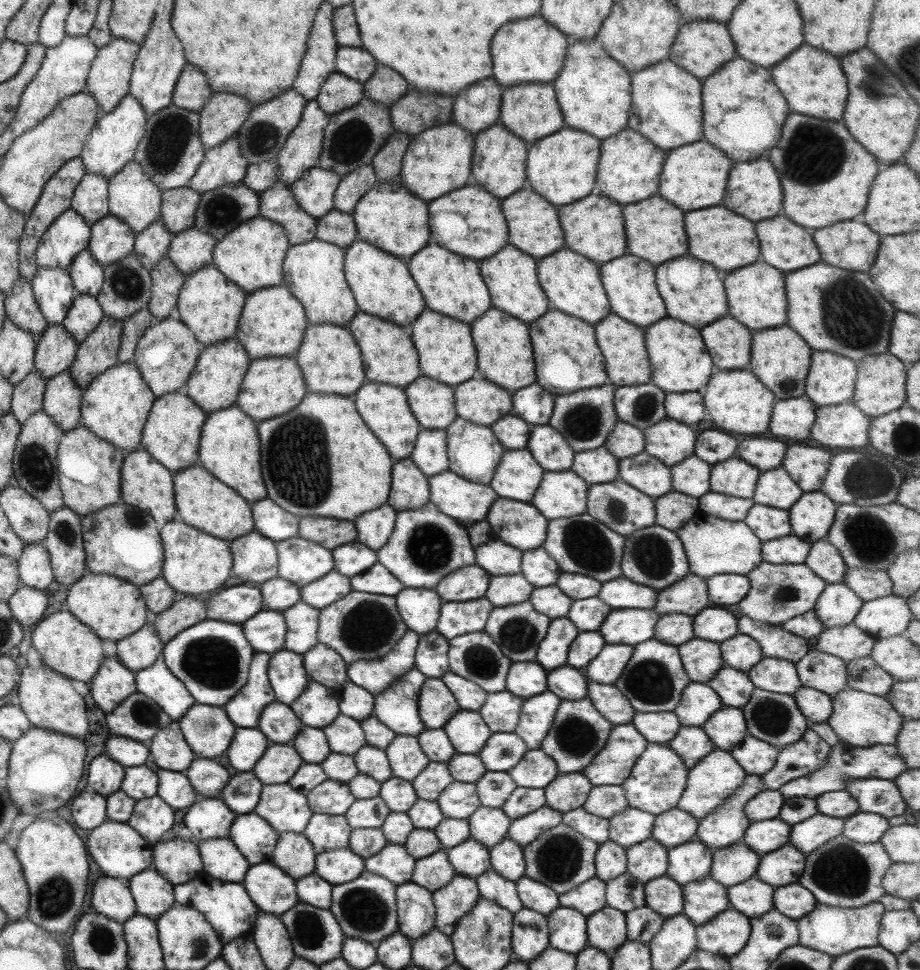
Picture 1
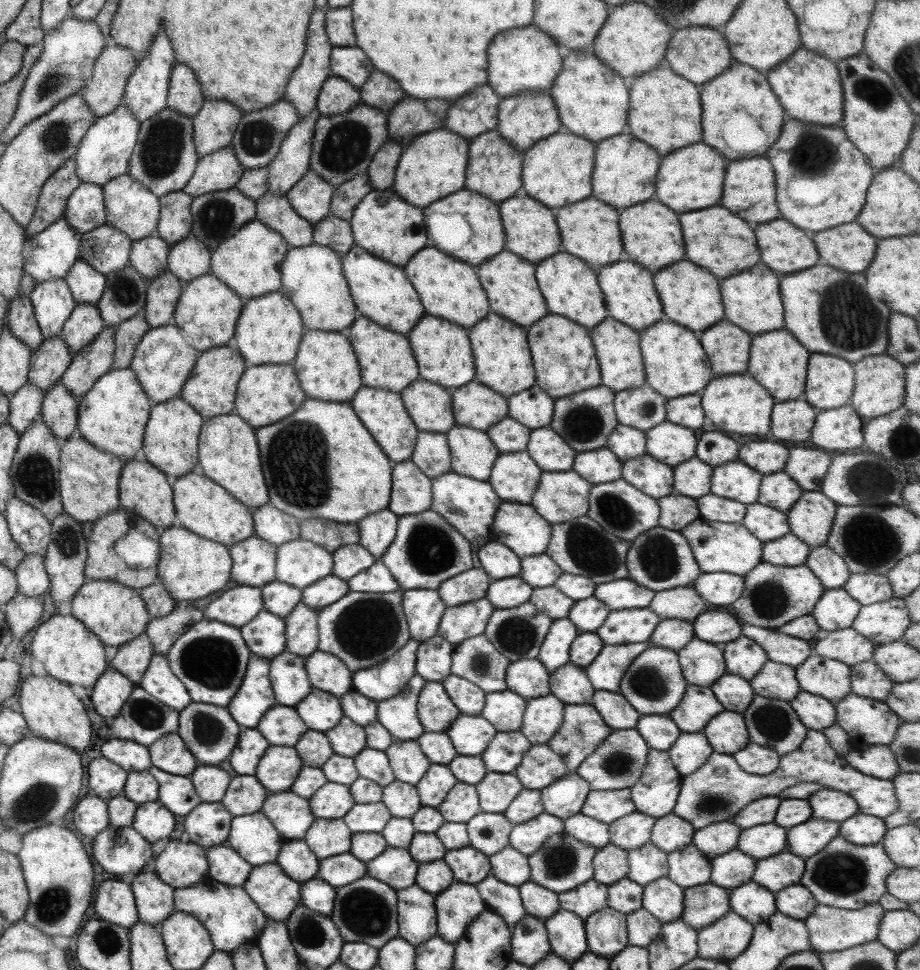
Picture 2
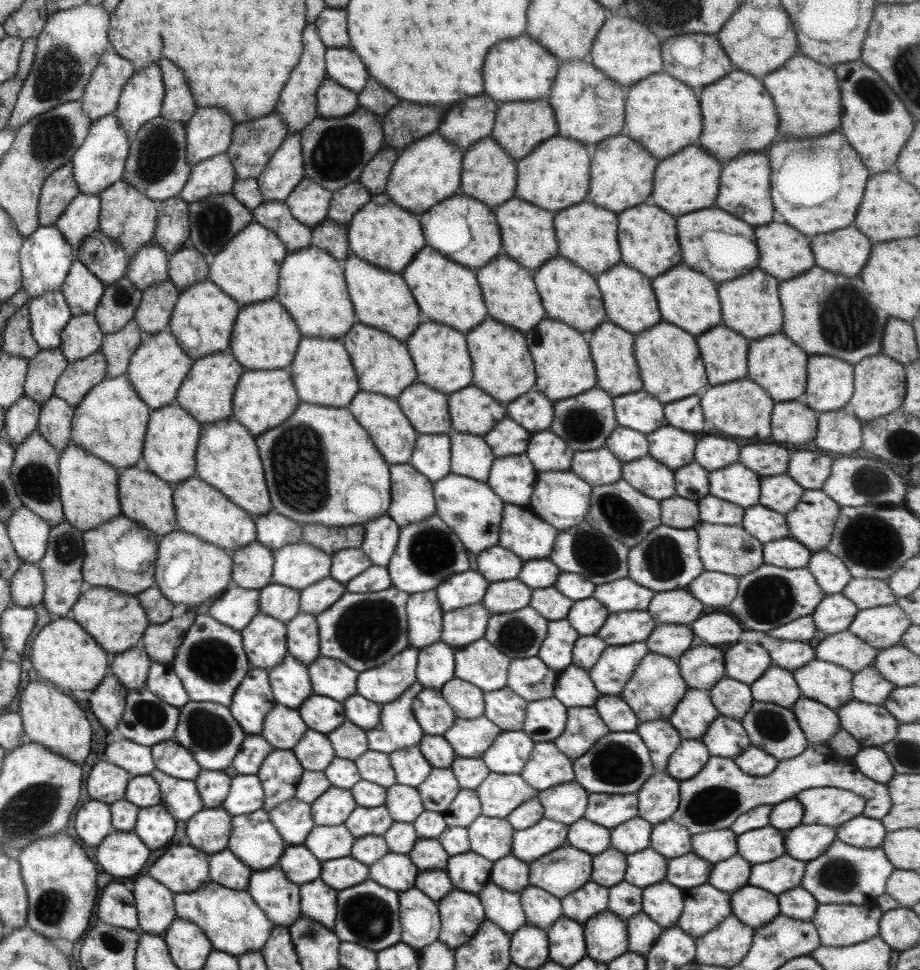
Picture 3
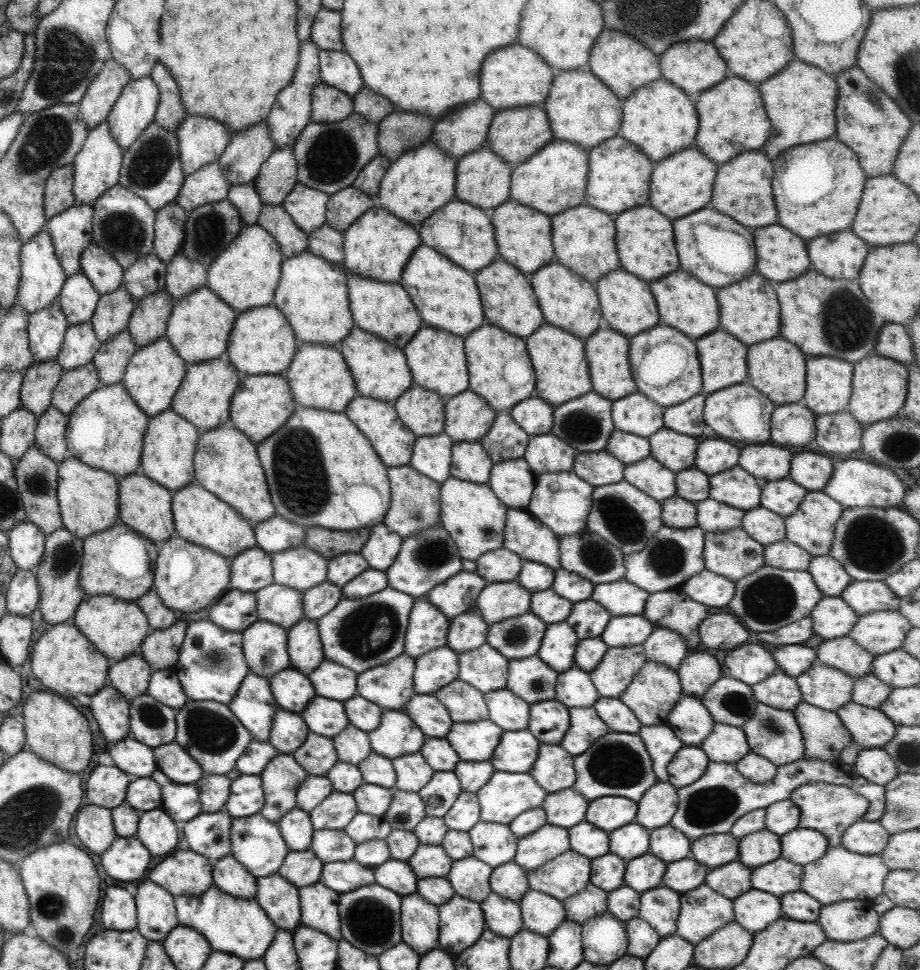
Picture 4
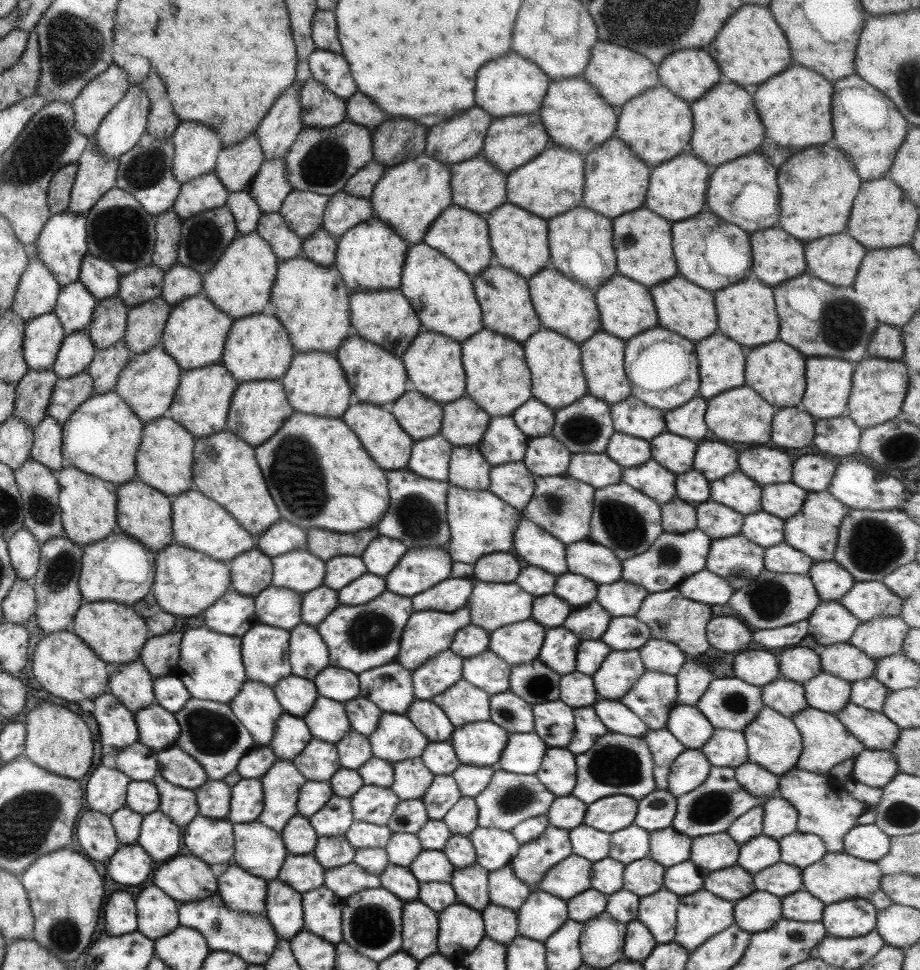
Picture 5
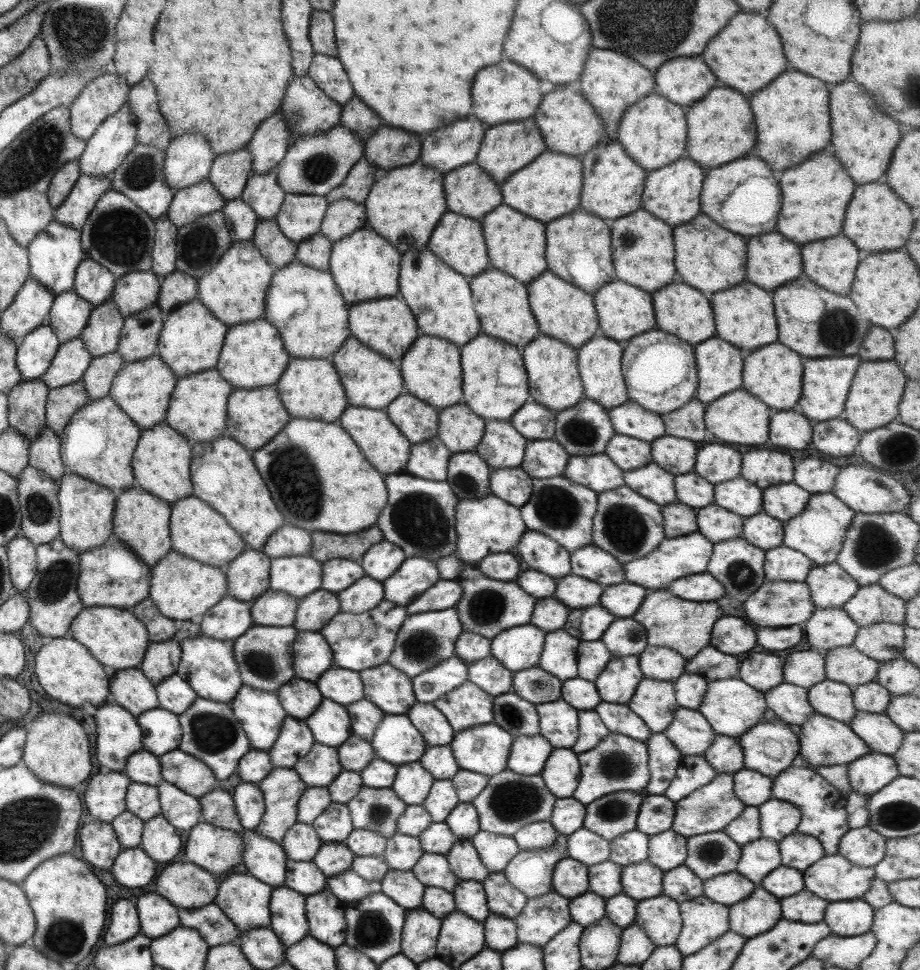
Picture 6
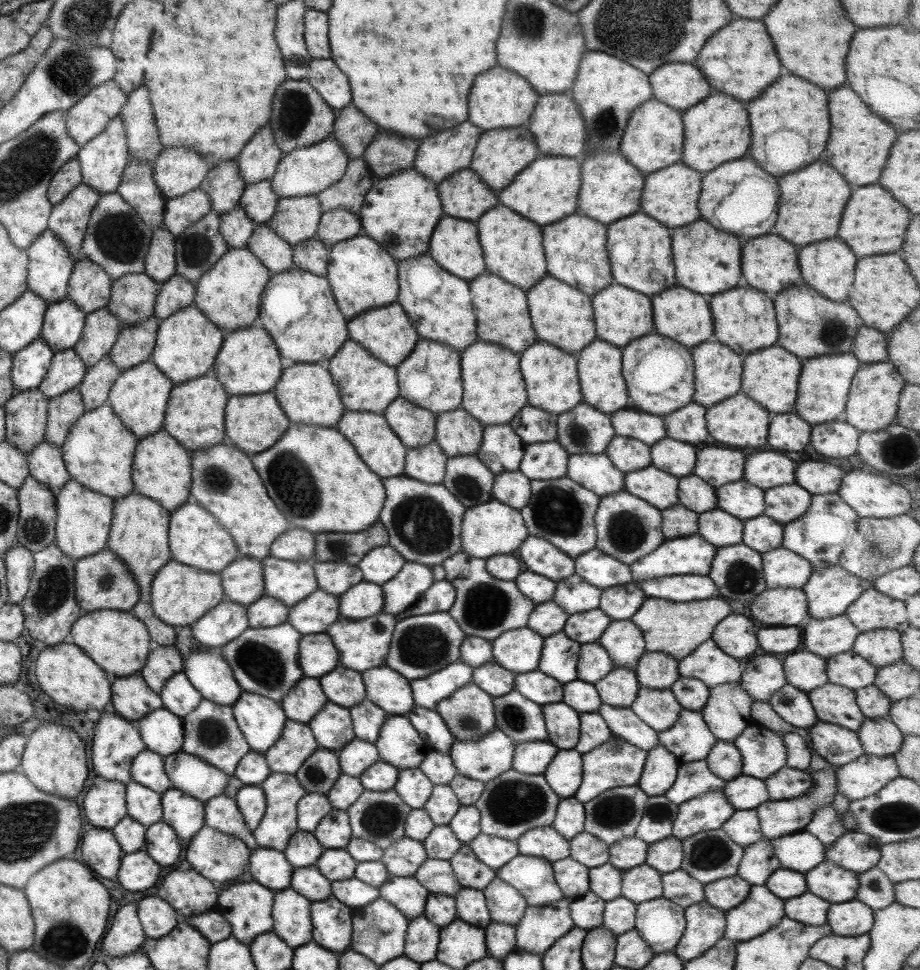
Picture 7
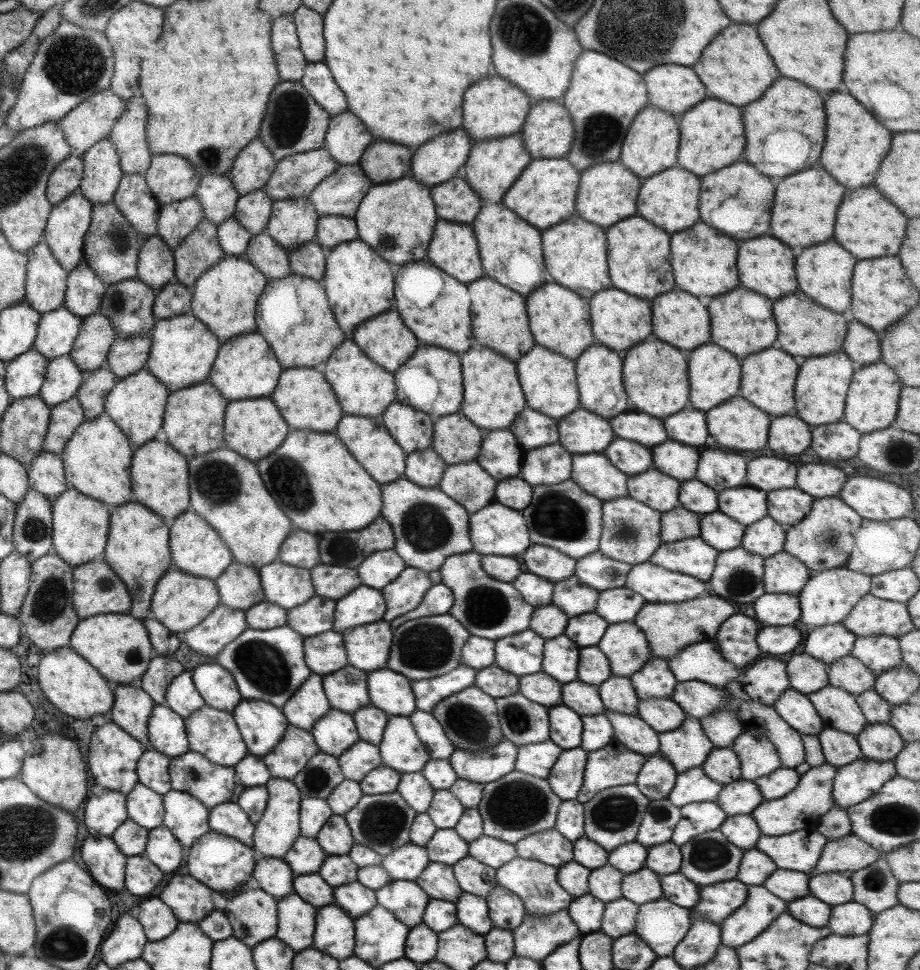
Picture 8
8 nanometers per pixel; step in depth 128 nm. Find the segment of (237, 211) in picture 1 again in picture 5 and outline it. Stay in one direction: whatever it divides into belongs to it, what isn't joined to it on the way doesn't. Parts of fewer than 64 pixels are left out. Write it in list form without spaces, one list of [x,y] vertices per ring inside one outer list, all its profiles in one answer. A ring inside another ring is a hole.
[[[223,206],[200,212],[182,220],[177,243],[176,262],[202,275],[211,270],[227,245],[237,236],[233,215]]]

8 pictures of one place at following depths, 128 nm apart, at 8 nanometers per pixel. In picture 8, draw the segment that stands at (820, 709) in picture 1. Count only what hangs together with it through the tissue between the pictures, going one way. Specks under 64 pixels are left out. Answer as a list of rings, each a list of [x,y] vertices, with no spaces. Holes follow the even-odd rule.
[[[824,727],[817,736],[825,763],[830,764],[831,767],[843,767],[862,758],[854,735]]]

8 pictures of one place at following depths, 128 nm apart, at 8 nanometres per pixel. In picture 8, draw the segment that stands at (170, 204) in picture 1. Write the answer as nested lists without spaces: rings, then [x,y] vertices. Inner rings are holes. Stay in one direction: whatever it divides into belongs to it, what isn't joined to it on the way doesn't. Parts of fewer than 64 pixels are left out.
[[[156,234],[148,237],[137,255],[137,280],[154,292],[174,281],[174,258],[169,248]]]

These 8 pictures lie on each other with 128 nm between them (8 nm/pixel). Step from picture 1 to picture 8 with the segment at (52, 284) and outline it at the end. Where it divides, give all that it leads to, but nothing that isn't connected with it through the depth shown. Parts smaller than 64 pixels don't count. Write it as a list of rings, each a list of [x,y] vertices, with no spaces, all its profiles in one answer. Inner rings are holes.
[[[32,347],[5,363],[5,387],[11,400],[38,394],[40,386],[43,384],[47,362]]]

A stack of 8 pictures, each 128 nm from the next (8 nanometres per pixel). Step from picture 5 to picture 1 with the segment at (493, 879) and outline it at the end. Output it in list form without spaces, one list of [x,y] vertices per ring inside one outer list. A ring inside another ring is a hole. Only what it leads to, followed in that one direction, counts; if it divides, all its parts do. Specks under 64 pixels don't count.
[[[505,837],[499,844],[488,850],[490,868],[505,880],[516,882],[524,876],[525,863],[521,846]]]

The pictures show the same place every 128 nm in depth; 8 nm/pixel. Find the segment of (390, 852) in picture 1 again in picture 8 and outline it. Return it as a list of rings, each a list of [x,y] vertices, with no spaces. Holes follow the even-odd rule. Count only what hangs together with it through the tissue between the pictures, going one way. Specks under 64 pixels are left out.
[[[390,880],[374,893],[376,904],[391,912],[408,929],[422,923],[422,916],[430,898],[414,881]]]

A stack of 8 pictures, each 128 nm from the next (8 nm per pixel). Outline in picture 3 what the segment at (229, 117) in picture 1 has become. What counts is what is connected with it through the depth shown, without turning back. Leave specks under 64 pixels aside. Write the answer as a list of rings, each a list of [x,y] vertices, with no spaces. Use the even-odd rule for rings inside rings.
[[[216,106],[196,108],[184,123],[187,164],[192,167],[202,160],[223,154],[231,143],[234,124],[226,112]]]

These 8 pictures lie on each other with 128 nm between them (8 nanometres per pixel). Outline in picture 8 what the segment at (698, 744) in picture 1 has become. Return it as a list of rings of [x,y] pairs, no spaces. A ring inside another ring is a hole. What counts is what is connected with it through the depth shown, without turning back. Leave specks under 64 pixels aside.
[[[701,767],[677,773],[675,777],[673,788],[666,799],[677,808],[697,802],[716,802],[722,787],[707,778]]]

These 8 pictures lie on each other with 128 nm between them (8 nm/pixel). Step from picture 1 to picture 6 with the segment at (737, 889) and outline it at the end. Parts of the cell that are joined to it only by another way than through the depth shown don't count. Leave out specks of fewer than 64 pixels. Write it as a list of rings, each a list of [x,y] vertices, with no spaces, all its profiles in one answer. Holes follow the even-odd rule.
[[[756,886],[747,898],[728,907],[728,930],[748,939],[767,932],[781,919],[780,902]]]

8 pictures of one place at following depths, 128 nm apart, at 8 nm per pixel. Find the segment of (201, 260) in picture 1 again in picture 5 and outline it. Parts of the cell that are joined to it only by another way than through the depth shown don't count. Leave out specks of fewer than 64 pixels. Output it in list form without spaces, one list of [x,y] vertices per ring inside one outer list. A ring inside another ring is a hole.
[[[176,263],[164,271],[160,297],[175,306],[182,300],[201,294],[202,276],[192,268]]]

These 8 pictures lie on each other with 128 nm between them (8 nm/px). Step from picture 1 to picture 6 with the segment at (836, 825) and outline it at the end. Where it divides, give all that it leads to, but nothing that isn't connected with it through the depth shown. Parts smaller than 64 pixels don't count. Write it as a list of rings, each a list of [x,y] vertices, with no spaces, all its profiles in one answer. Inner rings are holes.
[[[796,830],[778,842],[778,851],[781,865],[801,872],[825,855],[814,836]]]

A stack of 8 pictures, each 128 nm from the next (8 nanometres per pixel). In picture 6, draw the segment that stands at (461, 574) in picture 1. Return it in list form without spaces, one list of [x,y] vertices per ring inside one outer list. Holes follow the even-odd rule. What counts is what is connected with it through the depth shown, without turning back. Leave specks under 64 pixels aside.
[[[439,579],[425,592],[417,595],[405,609],[405,614],[417,614],[418,612],[429,612],[454,608],[461,596],[461,587],[454,579]]]

